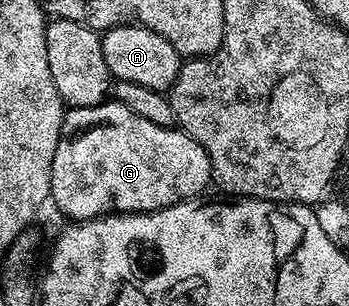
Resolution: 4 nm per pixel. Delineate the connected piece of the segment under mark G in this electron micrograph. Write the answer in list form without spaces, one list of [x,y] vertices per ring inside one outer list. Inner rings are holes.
[[[108,100],[96,106],[72,106],[63,115],[61,136],[57,140],[57,153],[53,155],[50,201],[53,203],[53,206],[55,202],[56,208],[61,213],[68,214],[68,219],[86,222],[89,218],[101,218],[105,214],[152,214],[154,210],[164,210],[170,206],[176,206],[179,202],[189,202],[198,199],[198,194],[207,185],[210,187],[212,182],[211,161],[205,152],[205,148],[201,148],[201,144],[197,144],[197,140],[190,138],[181,129],[153,124],[152,121],[145,120],[144,117],[131,111],[130,108],[119,101]]]

